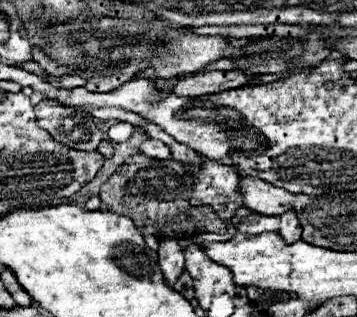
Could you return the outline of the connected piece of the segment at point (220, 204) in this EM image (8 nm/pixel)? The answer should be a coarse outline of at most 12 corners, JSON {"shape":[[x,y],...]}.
{"shape":[[204,159],[192,169],[192,205],[230,221],[242,205],[234,167]]}

